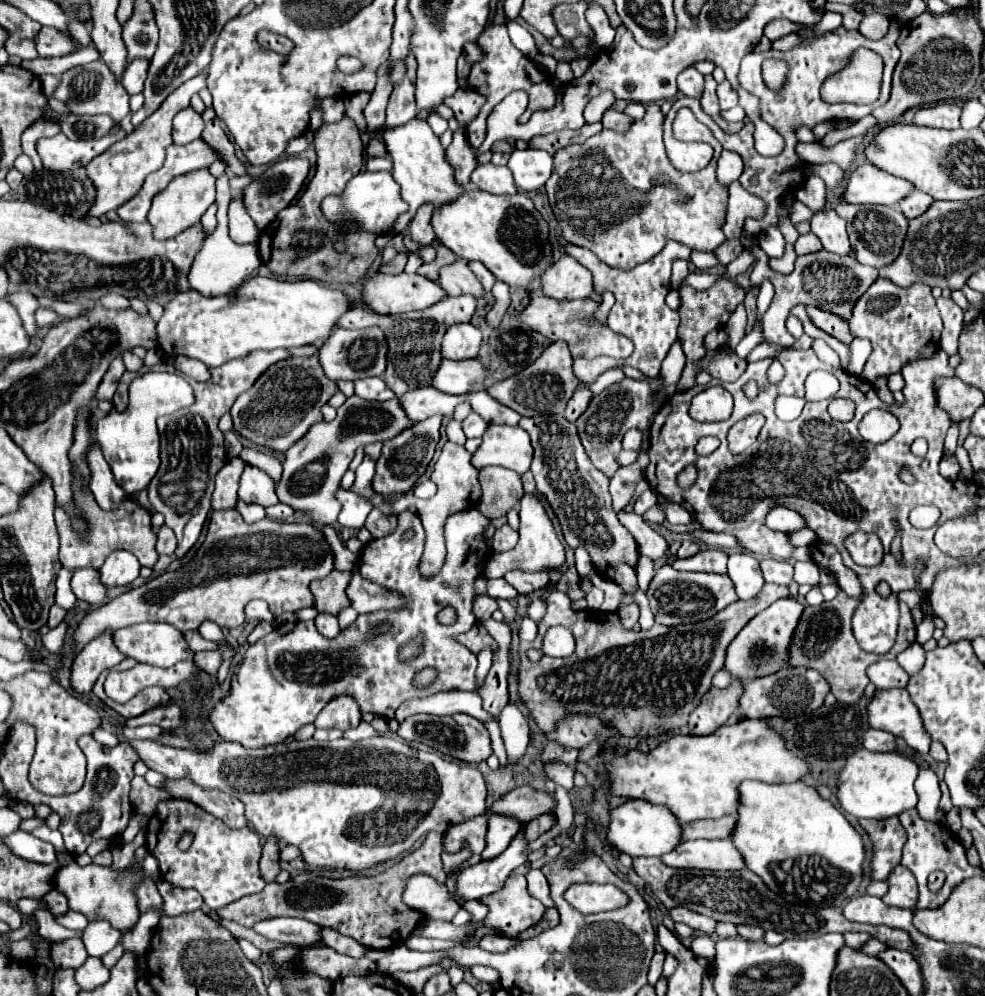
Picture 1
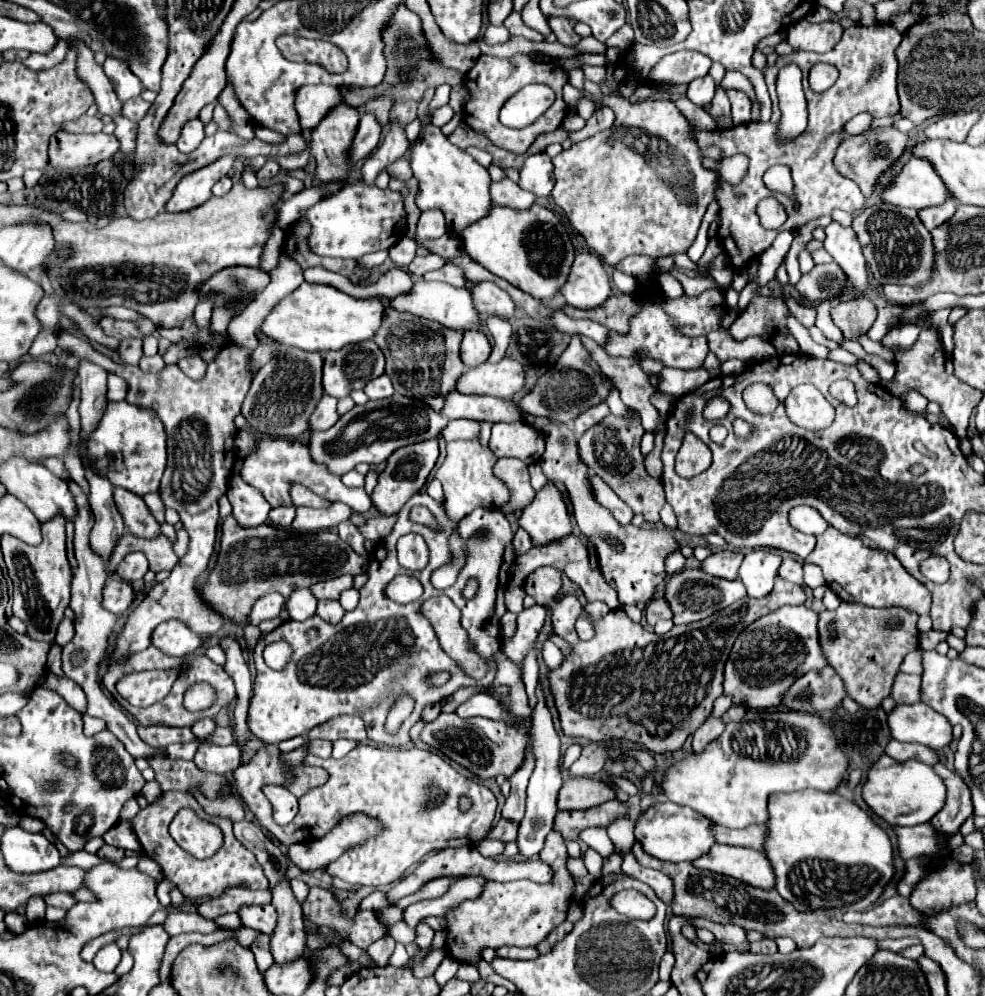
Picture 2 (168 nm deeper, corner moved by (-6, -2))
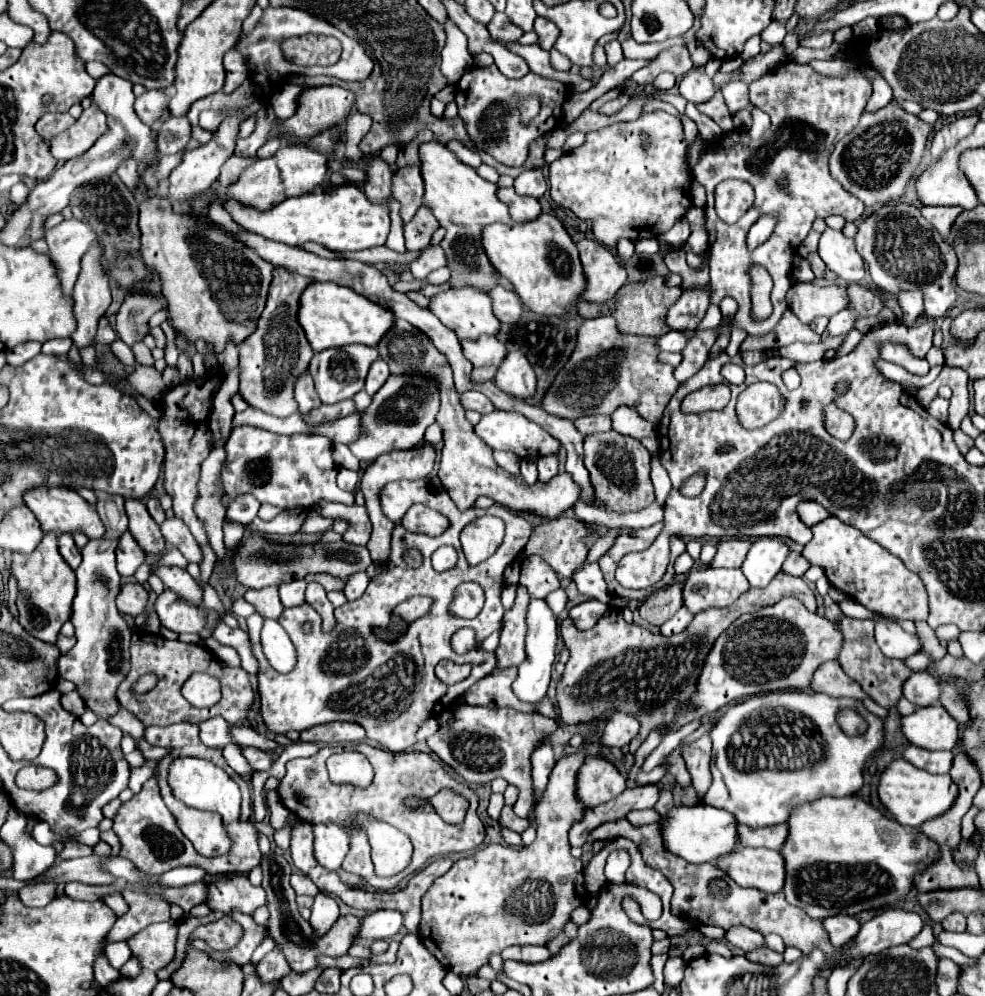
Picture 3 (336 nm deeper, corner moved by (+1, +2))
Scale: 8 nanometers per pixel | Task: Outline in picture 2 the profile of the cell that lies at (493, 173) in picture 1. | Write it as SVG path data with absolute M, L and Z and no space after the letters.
M502 179L498 183L492 183L490 185L490 195L492 195L494 205L518 209L518 211L530 209L530 205L536 201L536 197L532 193L520 189L520 185L510 181L510 179Z

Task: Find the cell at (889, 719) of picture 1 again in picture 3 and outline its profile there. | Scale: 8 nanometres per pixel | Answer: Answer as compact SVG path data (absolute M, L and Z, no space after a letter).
M943 705L917 707L911 715L901 717L901 731L907 741L923 749L953 749L959 741L957 727Z

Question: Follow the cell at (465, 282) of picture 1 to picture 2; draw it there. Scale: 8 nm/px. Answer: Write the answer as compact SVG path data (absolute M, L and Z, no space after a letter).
M482 281L472 289L474 295L474 305L484 317L502 317L502 319L512 319L516 313L516 305L512 297L500 289L498 285L490 281Z

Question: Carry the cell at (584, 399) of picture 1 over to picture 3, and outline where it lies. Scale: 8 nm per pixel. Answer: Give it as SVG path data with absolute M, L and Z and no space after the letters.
M585 415L585 417L575 419L573 423L581 435L611 431L611 419L607 415Z

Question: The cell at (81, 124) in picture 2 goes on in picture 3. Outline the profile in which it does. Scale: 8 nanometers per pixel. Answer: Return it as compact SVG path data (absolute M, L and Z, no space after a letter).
M47 113L47 115L43 115L39 121L37 121L37 125L35 125L35 129L37 129L37 133L43 137L43 139L51 139L53 135L57 135L57 133L61 133L61 131L65 131L67 127L71 127L75 123L75 119L73 117L69 117L69 113Z

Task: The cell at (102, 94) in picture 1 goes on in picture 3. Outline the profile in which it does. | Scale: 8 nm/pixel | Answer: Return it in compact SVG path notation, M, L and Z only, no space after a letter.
M145 91L143 95L139 95L135 99L133 109L135 109L137 117L143 123L153 125L167 111L167 103L169 103L167 93L163 93L163 91Z

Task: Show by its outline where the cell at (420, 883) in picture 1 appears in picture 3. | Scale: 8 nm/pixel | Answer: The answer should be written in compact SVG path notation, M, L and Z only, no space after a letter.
M583 751L561 757L557 761L549 777L545 797L541 797L533 813L537 817L537 839L531 845L521 849L505 845L483 847L473 855L455 861L453 867L445 875L435 879L429 891L423 895L423 917L419 937L445 969L457 975L473 975L481 965L487 963L487 957L491 953L501 953L501 949L505 947L545 945L563 929L563 925L569 921L569 913L587 901L589 893L585 891L583 864L580 859L571 855L567 841L569 827L583 813L581 803L573 797L573 781L583 761Z

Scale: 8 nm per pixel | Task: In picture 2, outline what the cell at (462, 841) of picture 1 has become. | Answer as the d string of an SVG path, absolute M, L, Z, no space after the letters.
M502 817L502 819L498 821L498 825L496 825L496 827L492 827L492 831L490 831L488 839L502 839L502 841L510 843L510 841L514 841L514 839L516 839L518 827L520 827L520 823L518 823L518 821L508 821L508 819L504 819L504 817Z

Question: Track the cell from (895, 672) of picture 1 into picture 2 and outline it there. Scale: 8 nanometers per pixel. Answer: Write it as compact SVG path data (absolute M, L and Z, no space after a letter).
M898 673L892 687L892 697L896 703L918 703L920 697L920 677L918 675L904 675Z

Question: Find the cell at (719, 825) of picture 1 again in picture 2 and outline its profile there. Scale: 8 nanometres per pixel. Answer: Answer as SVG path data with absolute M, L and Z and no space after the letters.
M750 825L746 829L728 829L728 827L714 827L714 837L718 843L734 845L734 847L750 847L764 851L764 837L768 835L766 825Z

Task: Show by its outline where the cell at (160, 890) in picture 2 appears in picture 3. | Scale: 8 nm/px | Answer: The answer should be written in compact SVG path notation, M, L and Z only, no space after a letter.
M177 867L177 869L171 869L165 875L161 875L157 885L177 889L177 887L185 887L185 885L203 881L205 877L207 877L207 873L203 869L197 869L197 867Z

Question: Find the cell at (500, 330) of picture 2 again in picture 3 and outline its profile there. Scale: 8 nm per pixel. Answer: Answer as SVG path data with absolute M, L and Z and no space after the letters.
M485 365L479 369L473 369L473 381L493 381L497 367L495 365Z

